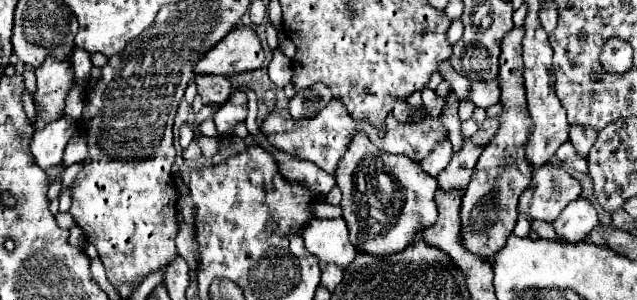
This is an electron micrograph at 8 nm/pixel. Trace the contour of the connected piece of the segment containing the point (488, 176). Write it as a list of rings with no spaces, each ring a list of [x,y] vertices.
[[[514,27],[506,33],[502,39],[502,53],[500,53],[500,69],[498,69],[498,81],[500,81],[500,105],[502,113],[498,117],[500,127],[494,135],[494,139],[484,147],[476,167],[474,175],[468,183],[466,195],[462,199],[460,219],[462,219],[462,241],[466,241],[466,249],[472,249],[472,253],[482,255],[486,259],[494,257],[498,249],[506,245],[506,239],[512,235],[512,229],[518,219],[518,197],[522,191],[526,191],[532,183],[532,165],[528,163],[524,149],[528,143],[528,137],[532,133],[532,119],[526,105],[524,95],[524,79],[522,79],[522,29]]]

